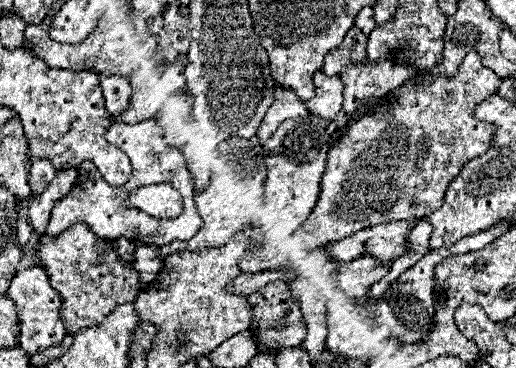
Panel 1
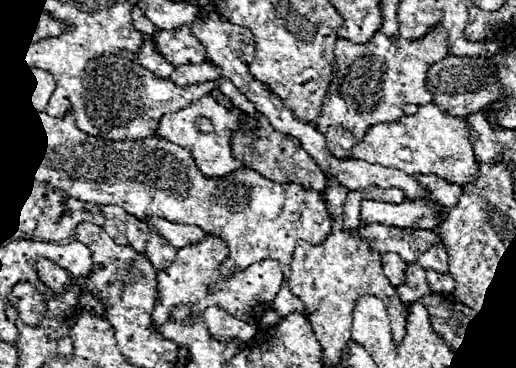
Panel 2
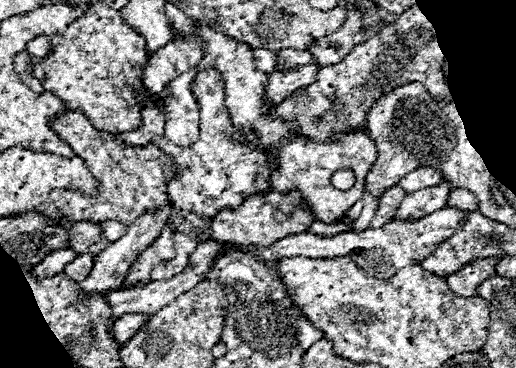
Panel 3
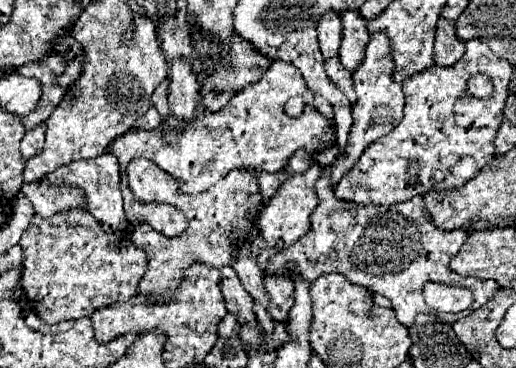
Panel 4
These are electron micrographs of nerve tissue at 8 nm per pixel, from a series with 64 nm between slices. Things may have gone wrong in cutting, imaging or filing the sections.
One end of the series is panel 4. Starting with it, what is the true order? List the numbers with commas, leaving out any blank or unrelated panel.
4, 3, 2, 1

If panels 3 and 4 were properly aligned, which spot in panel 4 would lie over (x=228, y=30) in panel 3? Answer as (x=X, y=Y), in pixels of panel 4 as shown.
(x=109, y=134)

